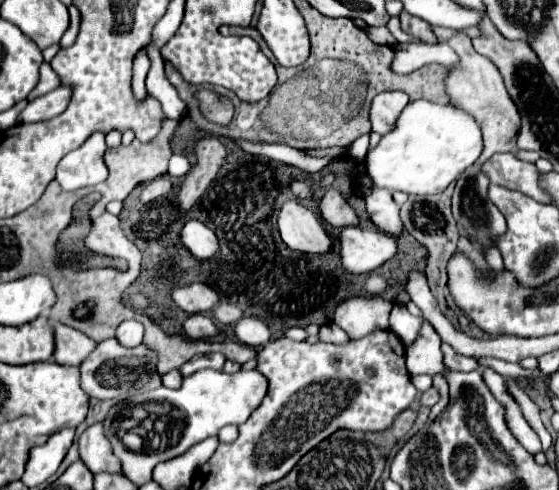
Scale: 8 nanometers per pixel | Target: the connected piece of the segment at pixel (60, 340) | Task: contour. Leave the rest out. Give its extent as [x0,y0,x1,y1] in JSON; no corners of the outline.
[52,324,94,366]

